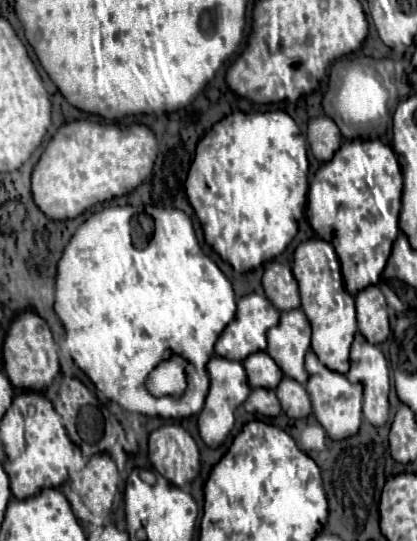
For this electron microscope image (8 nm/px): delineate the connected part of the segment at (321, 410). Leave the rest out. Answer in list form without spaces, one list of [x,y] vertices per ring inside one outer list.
[[[313,351],[307,353],[305,357],[305,369],[309,373],[307,381],[307,393],[313,403],[313,413],[317,421],[323,425],[327,435],[331,439],[345,439],[349,435],[355,435],[361,427],[361,401],[363,401],[363,387],[359,383],[351,383],[345,375],[335,373],[327,369]]]

